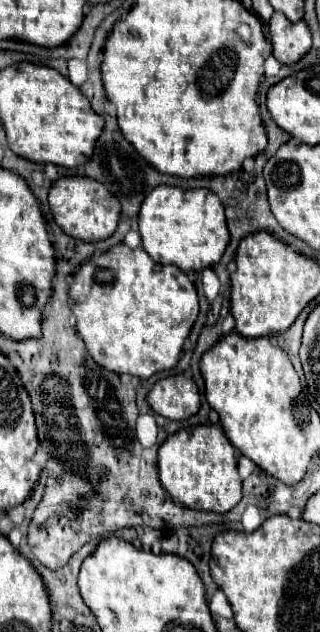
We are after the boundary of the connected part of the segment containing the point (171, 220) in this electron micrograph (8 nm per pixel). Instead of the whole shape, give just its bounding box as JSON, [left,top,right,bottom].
[139,185,229,271]

